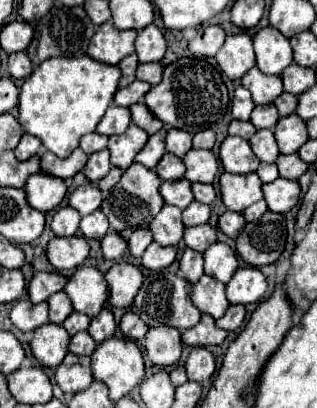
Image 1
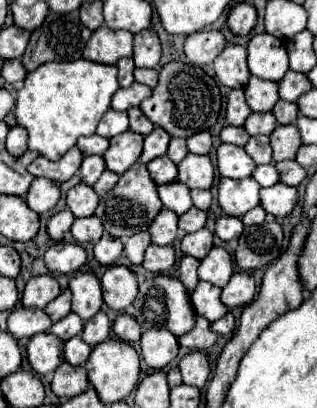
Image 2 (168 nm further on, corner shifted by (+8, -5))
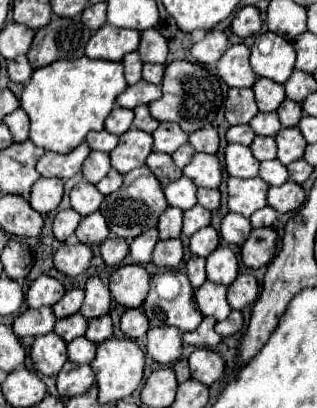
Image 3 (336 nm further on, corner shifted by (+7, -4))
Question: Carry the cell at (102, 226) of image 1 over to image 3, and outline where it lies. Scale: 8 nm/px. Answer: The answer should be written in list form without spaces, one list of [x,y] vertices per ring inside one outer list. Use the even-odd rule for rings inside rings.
[[[93,212],[85,218],[81,218],[77,230],[75,230],[75,236],[79,242],[83,244],[99,244],[107,238],[109,230],[107,230],[107,224],[103,220],[103,216],[99,212]]]

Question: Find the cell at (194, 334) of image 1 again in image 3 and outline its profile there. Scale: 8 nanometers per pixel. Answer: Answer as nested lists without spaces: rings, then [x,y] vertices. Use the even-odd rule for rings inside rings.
[[[203,318],[203,322],[199,324],[197,330],[193,332],[185,332],[183,334],[183,344],[191,344],[191,346],[197,346],[197,348],[213,348],[219,344],[221,336],[213,330],[215,326],[215,318]]]

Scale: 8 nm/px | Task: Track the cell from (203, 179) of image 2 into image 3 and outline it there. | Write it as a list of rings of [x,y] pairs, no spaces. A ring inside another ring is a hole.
[[[197,152],[193,160],[183,168],[183,176],[203,188],[219,188],[221,184],[221,164],[215,154]]]

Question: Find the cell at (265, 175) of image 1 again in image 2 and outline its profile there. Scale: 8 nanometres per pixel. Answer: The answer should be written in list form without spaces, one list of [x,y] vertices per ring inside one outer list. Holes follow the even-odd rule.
[[[270,163],[270,165],[258,165],[258,167],[254,169],[252,177],[254,177],[262,187],[272,187],[272,185],[276,185],[276,183],[280,181],[280,175],[278,175],[274,163]]]

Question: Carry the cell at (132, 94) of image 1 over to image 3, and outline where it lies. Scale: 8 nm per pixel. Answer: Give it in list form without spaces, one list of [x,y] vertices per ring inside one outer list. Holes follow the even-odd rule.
[[[141,80],[141,82],[133,84],[133,86],[127,86],[127,90],[117,96],[117,106],[135,108],[139,104],[149,104],[149,102],[153,102],[157,98],[161,98],[161,88]]]

